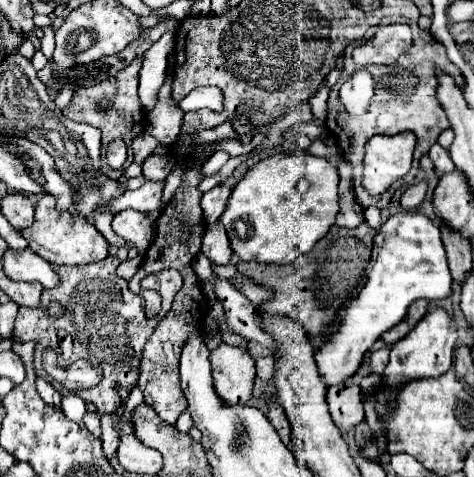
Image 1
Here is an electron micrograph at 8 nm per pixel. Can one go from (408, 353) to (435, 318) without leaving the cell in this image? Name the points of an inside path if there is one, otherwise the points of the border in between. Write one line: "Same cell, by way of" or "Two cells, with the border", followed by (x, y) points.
Same cell, by way of (424, 336)

